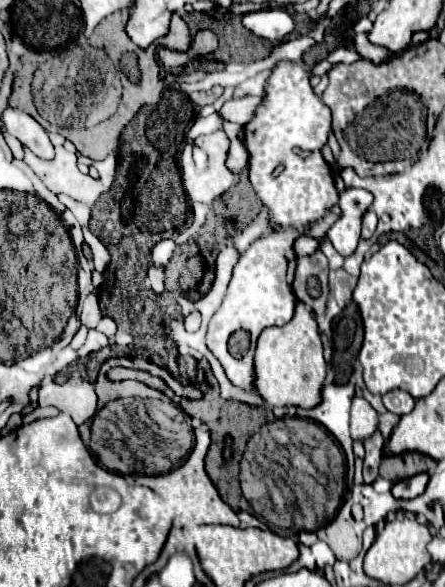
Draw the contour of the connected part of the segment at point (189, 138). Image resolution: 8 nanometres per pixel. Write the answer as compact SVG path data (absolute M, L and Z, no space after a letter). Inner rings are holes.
M214 113L208 117L197 117L193 126L186 134L186 142L193 142L199 135L219 129L224 129L224 127L223 119L218 113Z

